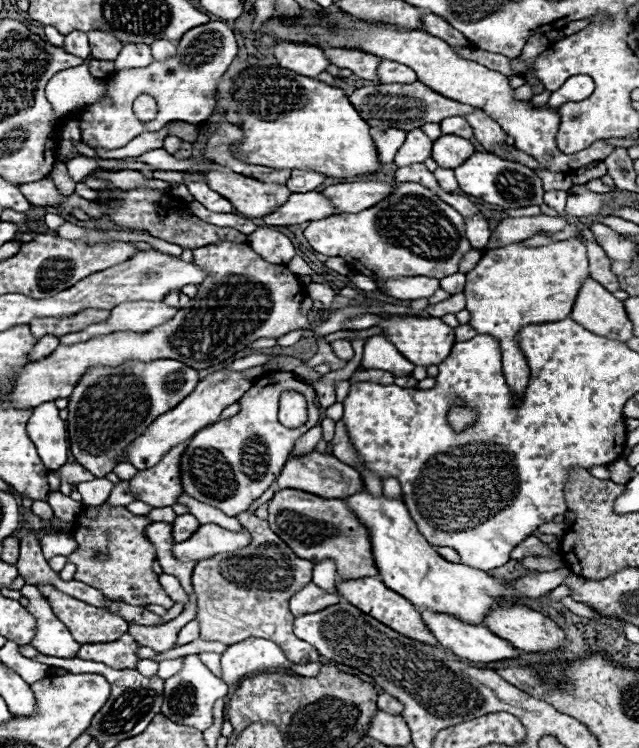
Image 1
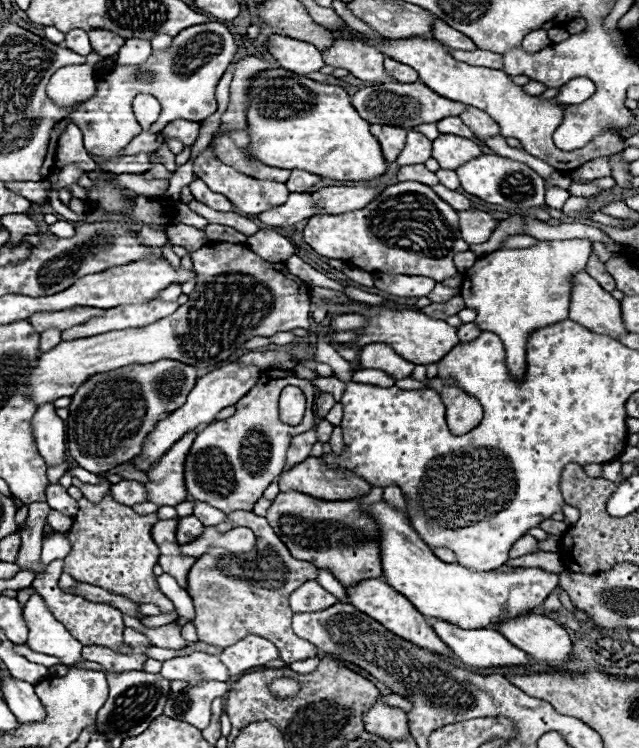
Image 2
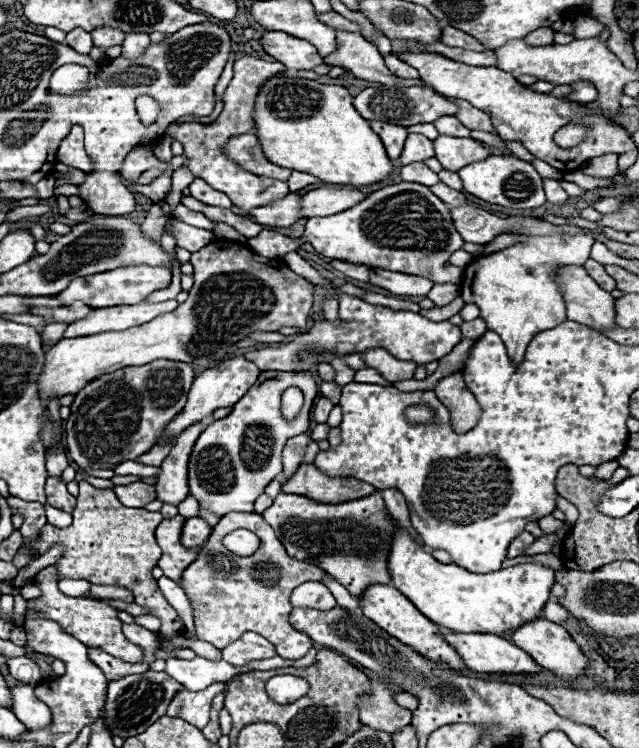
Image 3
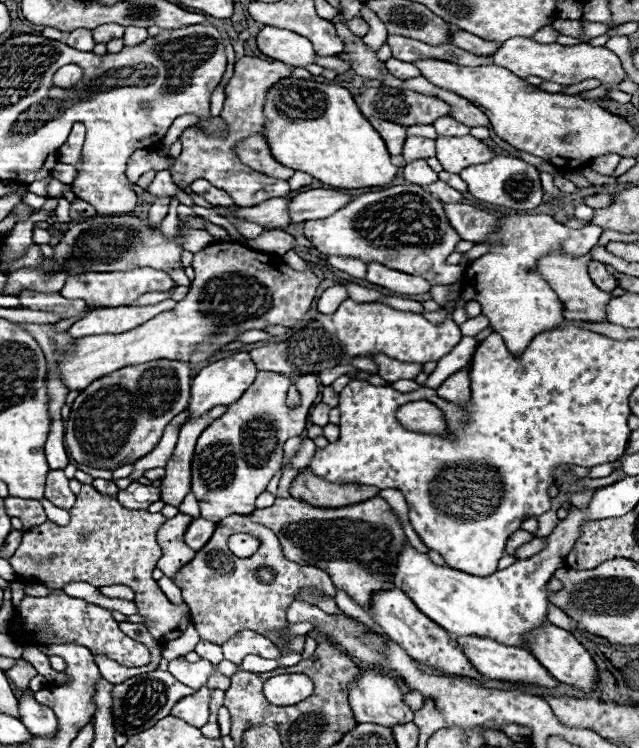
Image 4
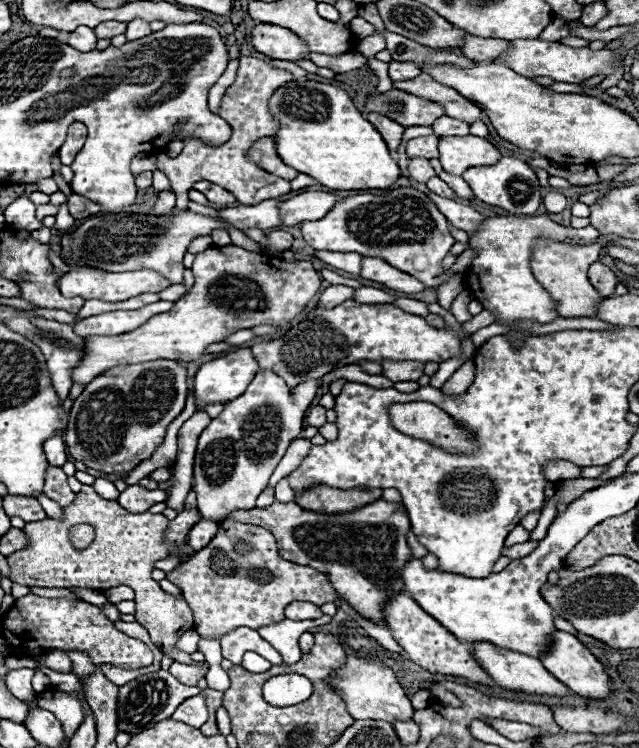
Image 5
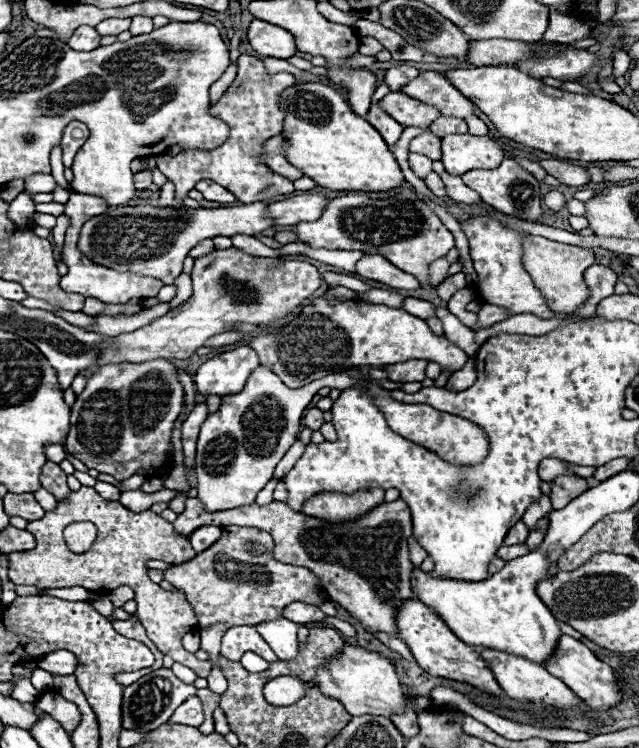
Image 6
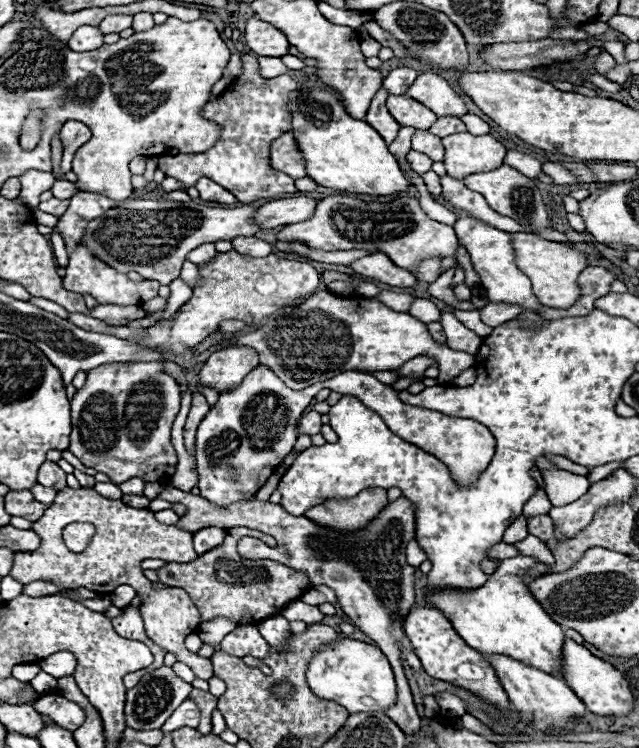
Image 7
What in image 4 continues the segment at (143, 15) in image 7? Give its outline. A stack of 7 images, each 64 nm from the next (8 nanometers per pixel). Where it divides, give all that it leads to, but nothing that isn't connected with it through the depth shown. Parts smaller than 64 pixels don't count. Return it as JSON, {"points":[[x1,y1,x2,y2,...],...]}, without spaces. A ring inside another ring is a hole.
{"points":[[126,28,126,34,124,34,124,44,126,46,136,46,140,42,144,42,148,38,148,30,146,28]]}

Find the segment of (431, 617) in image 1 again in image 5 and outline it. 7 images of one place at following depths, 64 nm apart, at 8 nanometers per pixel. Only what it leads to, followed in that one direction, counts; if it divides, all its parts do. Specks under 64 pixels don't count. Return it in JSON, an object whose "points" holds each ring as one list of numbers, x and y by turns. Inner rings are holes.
{"points":[[474,642,474,656,484,666,484,670,488,670,492,680,510,692,524,692,524,694,534,694,534,696,568,696,570,694,570,690,560,680,556,680,542,666,542,662,538,658,518,654,518,652,512,652,506,648,498,648,488,642]]}

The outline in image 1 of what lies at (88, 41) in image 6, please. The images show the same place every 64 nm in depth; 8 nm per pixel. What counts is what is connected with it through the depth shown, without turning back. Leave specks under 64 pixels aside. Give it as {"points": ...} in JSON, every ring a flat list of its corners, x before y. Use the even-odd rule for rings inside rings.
{"points":[[74,30,74,32,66,34,64,50,66,50,66,52,72,52,74,56,88,58,88,56,90,56,90,46,88,46,88,38,86,38,86,34,80,32,80,30]]}

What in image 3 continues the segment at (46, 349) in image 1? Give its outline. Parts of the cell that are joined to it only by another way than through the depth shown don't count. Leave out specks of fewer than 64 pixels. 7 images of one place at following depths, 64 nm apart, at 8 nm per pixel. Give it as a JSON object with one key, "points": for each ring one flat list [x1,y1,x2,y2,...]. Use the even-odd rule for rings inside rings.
{"points":[[60,322,46,324,46,326,44,326,44,338,46,338,50,344,56,344,58,340,62,340,64,328,68,328,68,324,60,324]]}

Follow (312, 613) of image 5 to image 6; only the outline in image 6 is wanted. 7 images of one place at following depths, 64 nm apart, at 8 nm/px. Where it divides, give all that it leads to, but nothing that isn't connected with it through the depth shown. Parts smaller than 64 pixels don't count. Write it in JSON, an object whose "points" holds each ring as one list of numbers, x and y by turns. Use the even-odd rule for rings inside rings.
{"points":[[292,602,288,604,288,608,284,608,284,618,296,622,296,624,306,624,306,620,320,620,326,614,316,608,314,604,306,604,306,602]]}

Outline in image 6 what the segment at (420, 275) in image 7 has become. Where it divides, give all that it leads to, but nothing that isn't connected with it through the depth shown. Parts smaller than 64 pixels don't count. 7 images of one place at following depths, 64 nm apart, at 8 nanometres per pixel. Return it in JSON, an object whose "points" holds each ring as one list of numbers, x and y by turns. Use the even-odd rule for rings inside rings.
{"points":[[436,260,430,264,430,284,432,286,438,286,446,278,448,266,450,266,448,260]]}

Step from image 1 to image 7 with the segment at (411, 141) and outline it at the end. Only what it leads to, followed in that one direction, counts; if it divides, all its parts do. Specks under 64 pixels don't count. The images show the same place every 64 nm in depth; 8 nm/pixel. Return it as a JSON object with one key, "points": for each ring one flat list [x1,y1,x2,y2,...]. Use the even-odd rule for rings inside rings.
{"points":[[418,130,412,136,412,148,416,152,422,152,426,156,430,156,434,162,442,162,444,160,444,146,442,146,442,138,430,134,428,130]]}

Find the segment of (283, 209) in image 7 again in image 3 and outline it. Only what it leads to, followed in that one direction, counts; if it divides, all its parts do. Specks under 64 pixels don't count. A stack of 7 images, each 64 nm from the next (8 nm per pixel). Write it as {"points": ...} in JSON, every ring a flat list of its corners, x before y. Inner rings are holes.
{"points":[[318,188,306,192,300,200,300,216,314,218,314,216,332,216,346,208,356,206,364,200,366,194,358,190,332,190,332,188]]}

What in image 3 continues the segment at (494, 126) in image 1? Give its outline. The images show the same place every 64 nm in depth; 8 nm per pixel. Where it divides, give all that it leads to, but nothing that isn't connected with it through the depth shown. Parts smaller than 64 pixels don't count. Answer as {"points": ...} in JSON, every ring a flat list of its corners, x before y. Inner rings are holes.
{"points":[[452,100,454,104,458,104,458,112,456,118,470,130,486,130,486,132,494,132,494,126,490,122,490,116,478,108,474,108,468,102,462,100]]}

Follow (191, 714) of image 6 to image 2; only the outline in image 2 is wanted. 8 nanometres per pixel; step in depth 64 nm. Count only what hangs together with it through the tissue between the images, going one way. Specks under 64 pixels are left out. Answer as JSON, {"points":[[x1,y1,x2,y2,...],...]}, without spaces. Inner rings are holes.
{"points":[[172,680,170,696,164,706,164,714,182,722,188,722,204,730,210,722,210,704,214,698,228,692,226,682,204,682,200,686,188,686,186,682]]}

